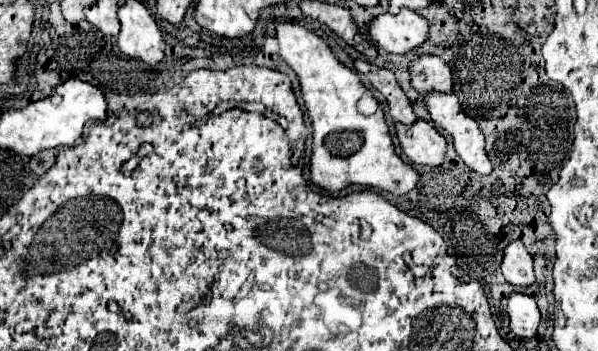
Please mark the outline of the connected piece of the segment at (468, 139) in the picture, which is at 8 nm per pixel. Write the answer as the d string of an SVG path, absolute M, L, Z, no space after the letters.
M424 93L424 103L436 125L452 135L454 149L460 159L480 175L492 171L490 159L484 151L484 135L478 129L478 123L462 111L462 105L454 93Z

